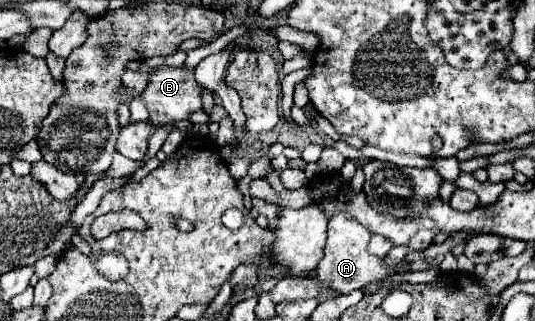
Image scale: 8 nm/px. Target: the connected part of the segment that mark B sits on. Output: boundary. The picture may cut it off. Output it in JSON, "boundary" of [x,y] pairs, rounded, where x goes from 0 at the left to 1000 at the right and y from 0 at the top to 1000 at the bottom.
{"boundary":[[[295,209],[277,234],[277,265],[265,290],[273,340],[280,352],[280,377],[292,383],[321,383],[336,371],[351,371],[355,352],[378,340],[378,265],[366,259],[363,227],[348,209]]]}

